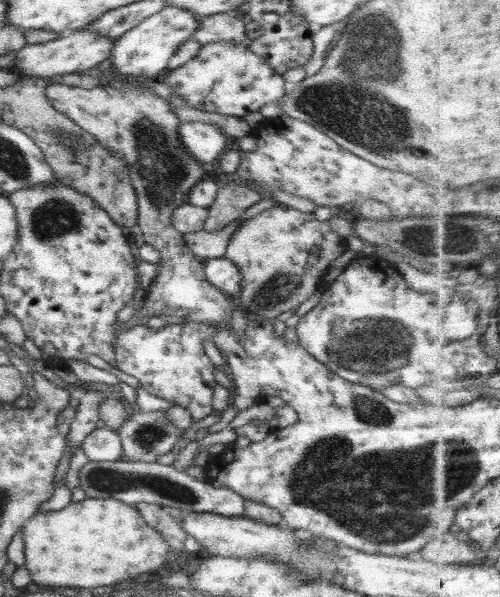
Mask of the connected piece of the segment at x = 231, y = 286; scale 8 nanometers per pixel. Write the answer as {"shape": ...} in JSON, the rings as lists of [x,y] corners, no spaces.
{"shape":[[[211,258],[204,260],[205,278],[220,292],[235,298],[242,290],[241,280],[243,275],[235,263],[223,258]]]}

